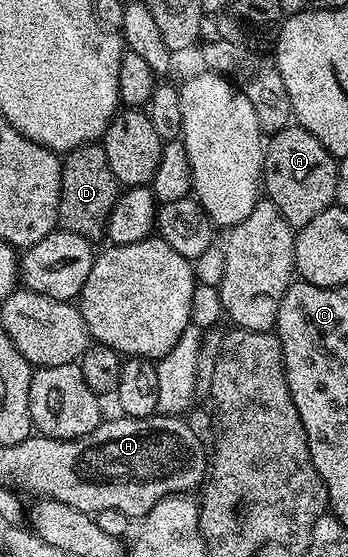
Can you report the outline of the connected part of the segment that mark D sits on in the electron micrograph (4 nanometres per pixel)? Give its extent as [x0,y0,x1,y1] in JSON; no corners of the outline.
[57,142,119,241]

